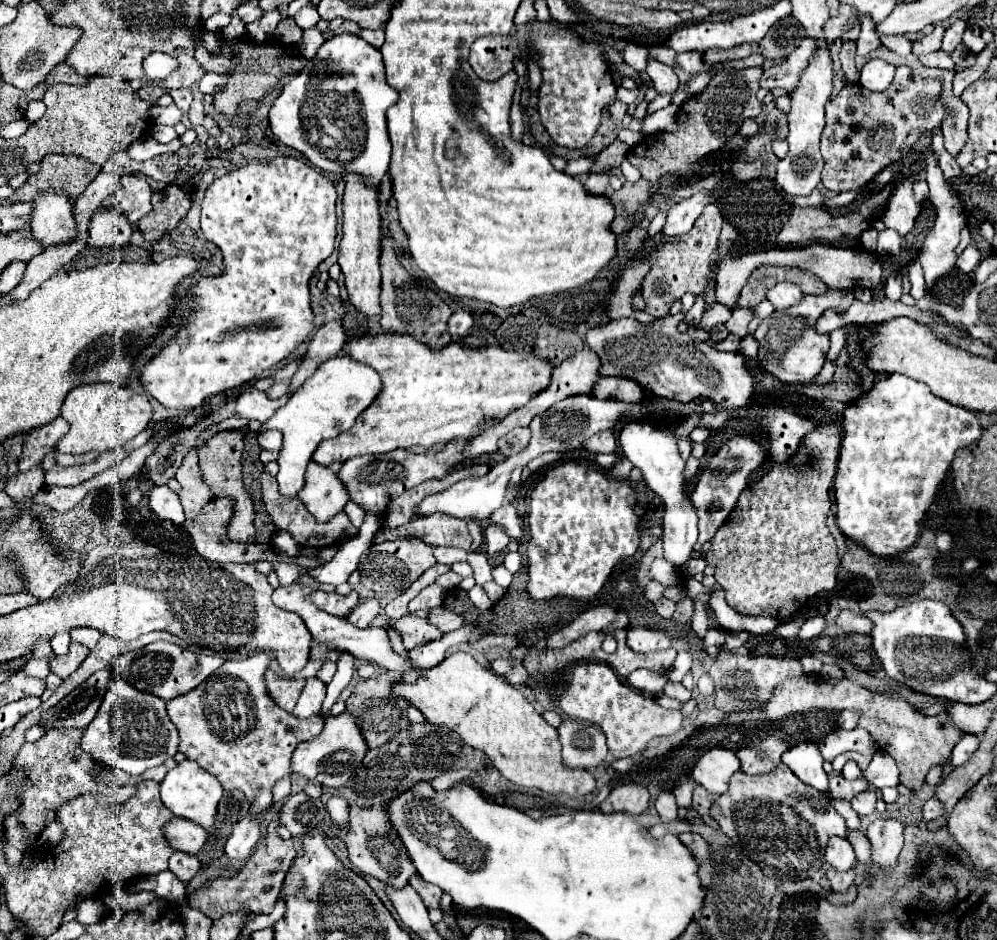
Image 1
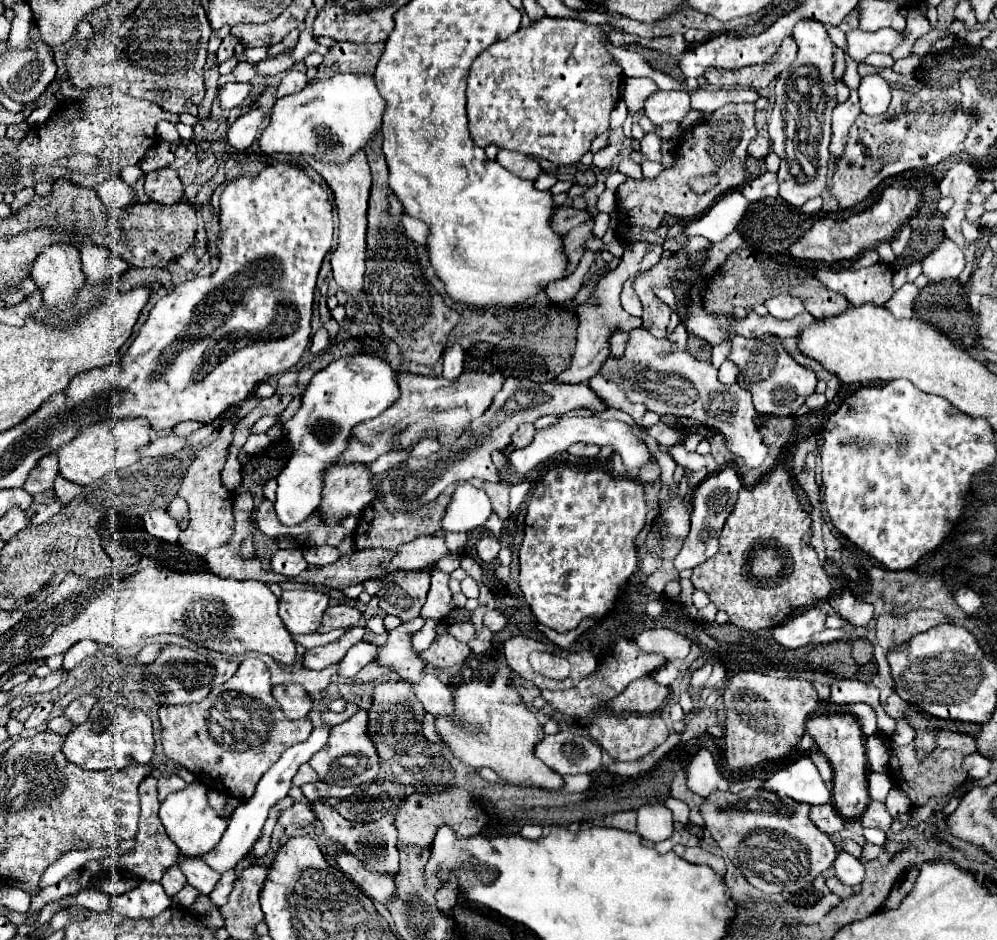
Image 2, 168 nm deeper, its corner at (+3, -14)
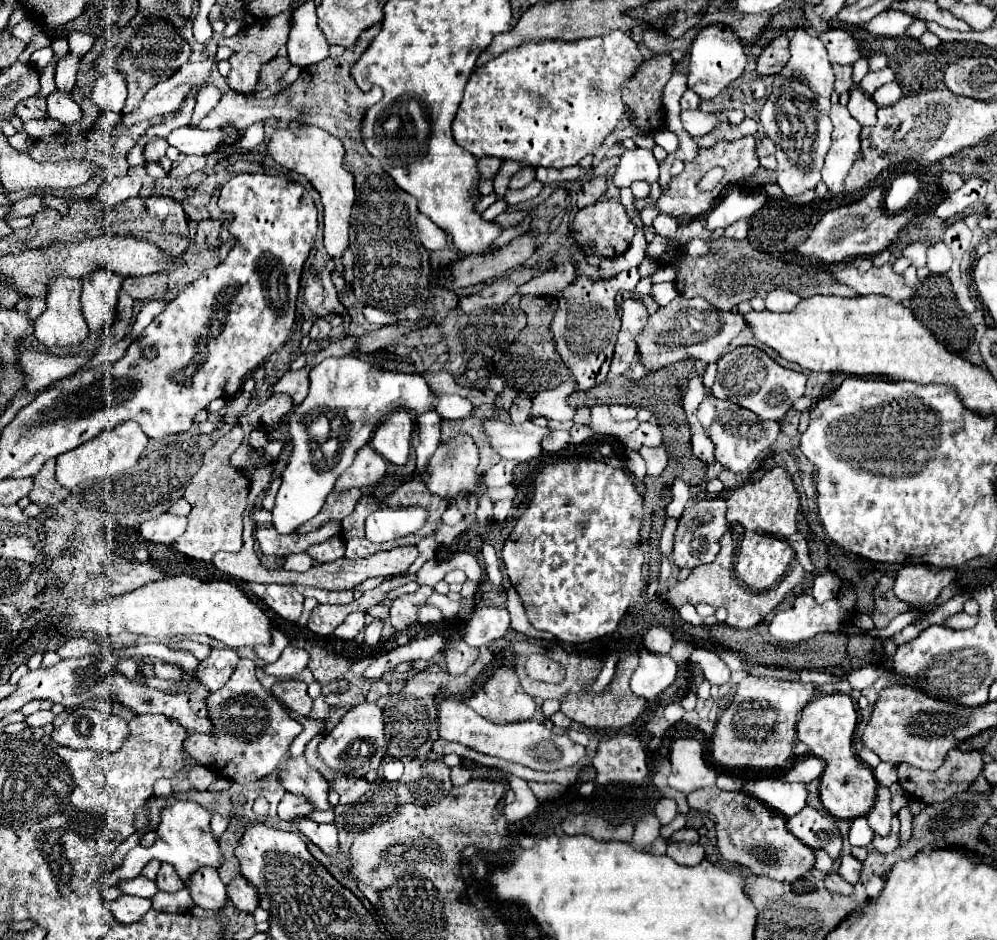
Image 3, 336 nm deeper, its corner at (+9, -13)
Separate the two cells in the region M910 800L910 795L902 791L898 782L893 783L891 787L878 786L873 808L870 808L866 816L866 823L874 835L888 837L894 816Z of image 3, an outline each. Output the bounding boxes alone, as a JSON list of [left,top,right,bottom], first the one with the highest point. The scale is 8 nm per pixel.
[[888,782,911,815],[866,786,894,837]]

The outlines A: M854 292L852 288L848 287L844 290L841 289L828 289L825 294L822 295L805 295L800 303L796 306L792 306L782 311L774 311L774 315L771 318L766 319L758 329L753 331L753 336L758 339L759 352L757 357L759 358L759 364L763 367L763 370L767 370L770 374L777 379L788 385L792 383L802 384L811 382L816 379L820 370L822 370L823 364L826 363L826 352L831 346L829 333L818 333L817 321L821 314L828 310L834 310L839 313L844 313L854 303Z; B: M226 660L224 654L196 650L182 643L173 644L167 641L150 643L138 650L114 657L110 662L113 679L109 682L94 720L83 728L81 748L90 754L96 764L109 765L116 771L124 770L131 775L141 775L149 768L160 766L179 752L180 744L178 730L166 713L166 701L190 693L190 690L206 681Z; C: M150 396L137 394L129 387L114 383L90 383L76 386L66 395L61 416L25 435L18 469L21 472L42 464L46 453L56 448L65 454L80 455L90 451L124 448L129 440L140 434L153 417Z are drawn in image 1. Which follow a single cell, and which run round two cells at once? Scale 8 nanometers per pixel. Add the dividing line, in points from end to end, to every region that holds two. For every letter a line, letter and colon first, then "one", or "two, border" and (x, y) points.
A: one
B: two, border (113, 678), (123, 678), (137, 689), (153, 693), (165, 701)
C: two, border (61, 414), (68, 423), (68, 430), (56, 443), (56, 447)

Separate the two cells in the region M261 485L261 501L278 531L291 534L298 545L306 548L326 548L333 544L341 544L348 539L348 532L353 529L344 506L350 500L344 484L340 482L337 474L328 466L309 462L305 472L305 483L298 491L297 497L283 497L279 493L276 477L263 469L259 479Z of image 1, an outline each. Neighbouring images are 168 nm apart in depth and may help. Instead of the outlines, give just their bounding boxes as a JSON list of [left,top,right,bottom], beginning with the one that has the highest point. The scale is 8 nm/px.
[[297,462,350,523],[259,469,353,548]]

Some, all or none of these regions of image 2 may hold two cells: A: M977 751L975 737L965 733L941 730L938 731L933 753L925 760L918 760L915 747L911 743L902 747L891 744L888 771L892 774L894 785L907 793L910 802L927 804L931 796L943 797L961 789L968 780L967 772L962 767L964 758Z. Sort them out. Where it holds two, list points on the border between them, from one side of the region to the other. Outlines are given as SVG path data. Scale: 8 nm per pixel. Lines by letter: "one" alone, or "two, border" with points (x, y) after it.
A: one

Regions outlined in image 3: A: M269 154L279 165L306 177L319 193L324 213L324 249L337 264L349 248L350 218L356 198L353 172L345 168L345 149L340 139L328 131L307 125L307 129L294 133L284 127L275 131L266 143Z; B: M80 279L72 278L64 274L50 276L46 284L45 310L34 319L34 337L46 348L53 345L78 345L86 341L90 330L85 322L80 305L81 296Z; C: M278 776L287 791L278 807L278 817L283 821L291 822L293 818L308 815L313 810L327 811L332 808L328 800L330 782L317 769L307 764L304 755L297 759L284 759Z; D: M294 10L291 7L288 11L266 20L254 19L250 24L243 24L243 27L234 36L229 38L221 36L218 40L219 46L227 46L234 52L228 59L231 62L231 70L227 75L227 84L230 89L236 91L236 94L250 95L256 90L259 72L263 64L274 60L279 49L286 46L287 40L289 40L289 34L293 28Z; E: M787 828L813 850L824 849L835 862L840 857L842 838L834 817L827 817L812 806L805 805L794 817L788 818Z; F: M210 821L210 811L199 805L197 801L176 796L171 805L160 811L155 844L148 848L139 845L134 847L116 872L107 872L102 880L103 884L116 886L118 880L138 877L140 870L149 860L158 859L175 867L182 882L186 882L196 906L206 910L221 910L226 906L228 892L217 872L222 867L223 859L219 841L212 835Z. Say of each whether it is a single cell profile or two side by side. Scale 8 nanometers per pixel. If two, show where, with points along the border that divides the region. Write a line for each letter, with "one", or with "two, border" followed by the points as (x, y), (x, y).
A: one
B: one
C: two, border (287, 792), (303, 797), (314, 809)
D: one
E: one
F: two, border (216, 870), (209, 865), (201, 866), (185, 881)

